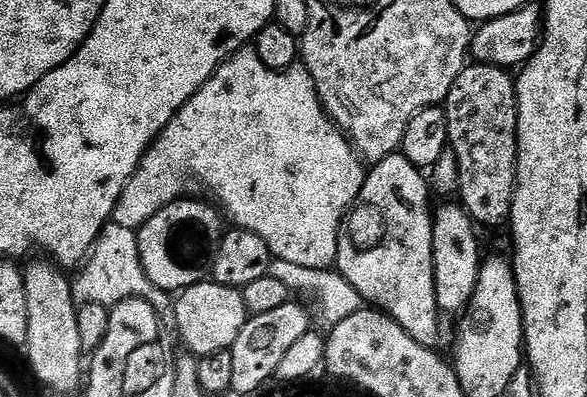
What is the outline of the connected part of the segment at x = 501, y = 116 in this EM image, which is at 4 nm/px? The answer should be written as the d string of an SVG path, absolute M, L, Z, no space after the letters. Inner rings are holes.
M487 63L468 65L456 77L456 85L448 93L445 104L448 117L449 150L456 153L460 165L458 195L475 224L498 227L507 222L514 200L514 178L518 168L518 92L516 79L505 67L493 67Z

